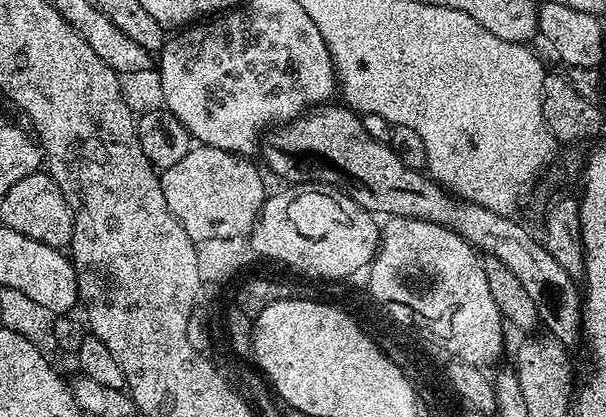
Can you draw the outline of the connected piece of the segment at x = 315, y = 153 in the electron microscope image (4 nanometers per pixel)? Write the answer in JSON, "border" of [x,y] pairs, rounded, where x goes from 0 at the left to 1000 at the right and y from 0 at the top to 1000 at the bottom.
{"border":[[[571,252],[521,254],[477,293],[442,309],[431,333],[431,372],[441,398],[474,441],[538,441],[558,446],[596,499],[620,518],[686,523],[728,537],[761,566],[785,602],[814,614],[860,671],[880,717],[894,789],[932,832],[957,818],[962,787],[962,722],[950,669],[926,643],[901,600],[848,520],[807,508],[794,489],[752,475],[698,408],[672,403],[637,341],[616,336],[602,317],[597,281]]]}

